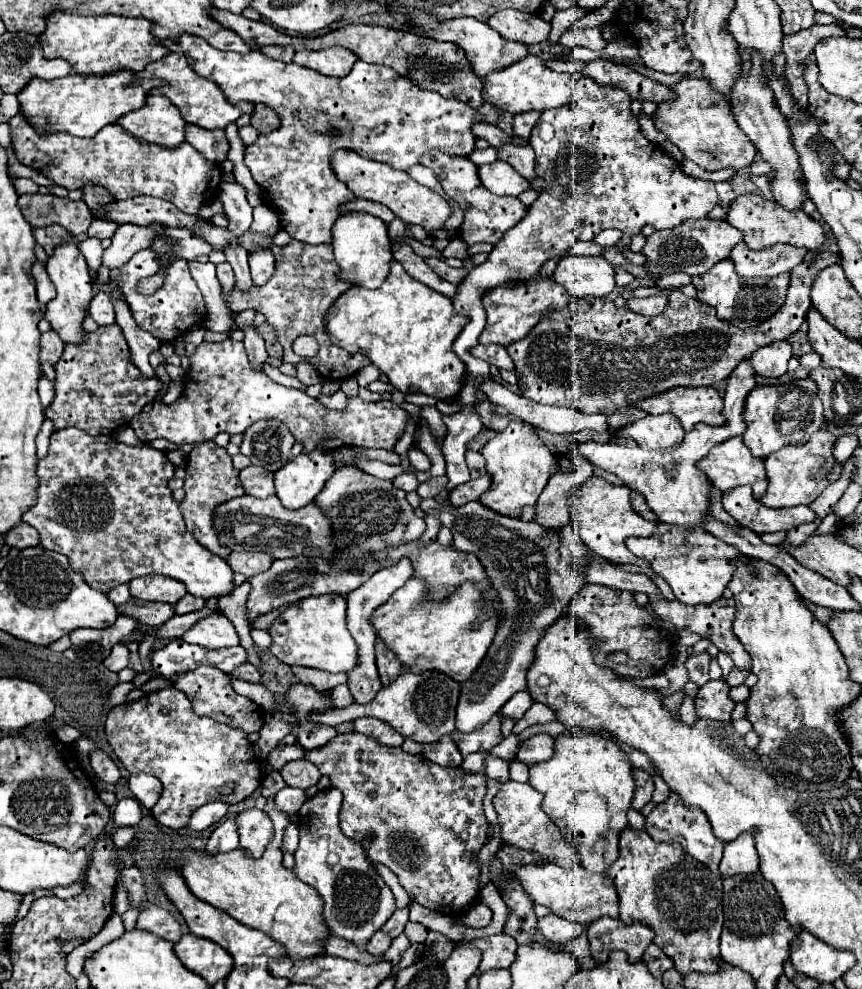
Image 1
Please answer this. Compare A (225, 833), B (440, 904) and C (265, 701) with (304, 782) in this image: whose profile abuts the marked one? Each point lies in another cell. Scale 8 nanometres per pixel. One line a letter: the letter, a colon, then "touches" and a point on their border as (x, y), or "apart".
A: apart
B: touches (314, 765)
C: apart

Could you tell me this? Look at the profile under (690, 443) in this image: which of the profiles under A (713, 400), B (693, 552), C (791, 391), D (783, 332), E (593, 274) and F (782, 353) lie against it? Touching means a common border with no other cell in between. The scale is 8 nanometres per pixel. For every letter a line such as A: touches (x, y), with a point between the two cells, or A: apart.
A: touches (710, 424)
B: touches (679, 527)
C: touches (743, 409)
D: touches (736, 366)
E: apart
F: touches (752, 366)

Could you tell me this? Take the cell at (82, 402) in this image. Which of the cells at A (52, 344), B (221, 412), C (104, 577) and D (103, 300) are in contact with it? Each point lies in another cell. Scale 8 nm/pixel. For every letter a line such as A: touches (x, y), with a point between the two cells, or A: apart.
A: touches (61, 355)
B: touches (140, 412)
C: touches (84, 432)
D: touches (106, 325)

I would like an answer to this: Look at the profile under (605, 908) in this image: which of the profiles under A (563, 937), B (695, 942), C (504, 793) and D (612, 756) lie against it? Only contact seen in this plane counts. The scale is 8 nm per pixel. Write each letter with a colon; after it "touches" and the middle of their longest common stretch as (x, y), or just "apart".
A: touches (567, 919)
B: touches (616, 893)
C: touches (561, 865)
D: touches (591, 871)

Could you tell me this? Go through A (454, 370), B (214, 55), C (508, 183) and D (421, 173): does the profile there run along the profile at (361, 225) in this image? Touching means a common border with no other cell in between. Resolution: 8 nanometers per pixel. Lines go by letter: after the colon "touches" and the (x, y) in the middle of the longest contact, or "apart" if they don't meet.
A: touches (377, 287)
B: touches (332, 228)
C: apart
D: apart

